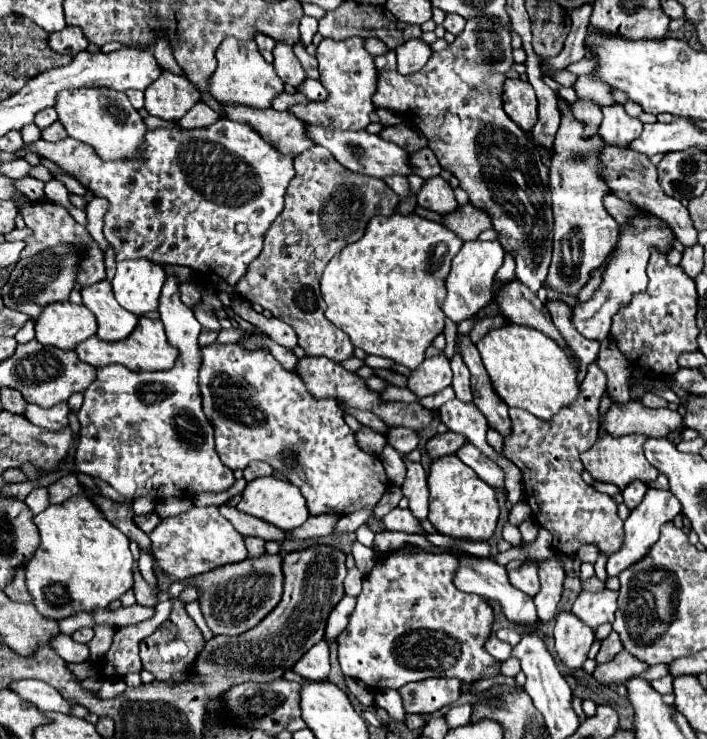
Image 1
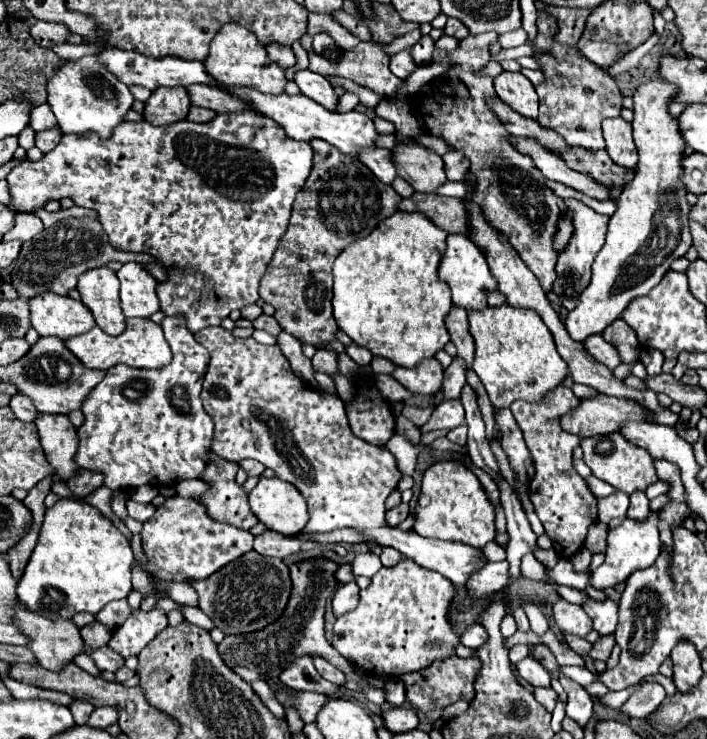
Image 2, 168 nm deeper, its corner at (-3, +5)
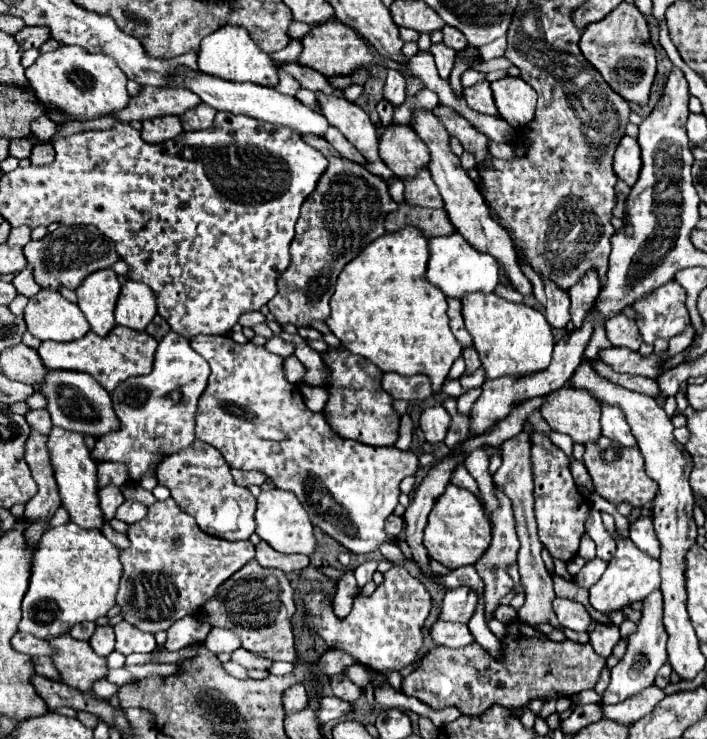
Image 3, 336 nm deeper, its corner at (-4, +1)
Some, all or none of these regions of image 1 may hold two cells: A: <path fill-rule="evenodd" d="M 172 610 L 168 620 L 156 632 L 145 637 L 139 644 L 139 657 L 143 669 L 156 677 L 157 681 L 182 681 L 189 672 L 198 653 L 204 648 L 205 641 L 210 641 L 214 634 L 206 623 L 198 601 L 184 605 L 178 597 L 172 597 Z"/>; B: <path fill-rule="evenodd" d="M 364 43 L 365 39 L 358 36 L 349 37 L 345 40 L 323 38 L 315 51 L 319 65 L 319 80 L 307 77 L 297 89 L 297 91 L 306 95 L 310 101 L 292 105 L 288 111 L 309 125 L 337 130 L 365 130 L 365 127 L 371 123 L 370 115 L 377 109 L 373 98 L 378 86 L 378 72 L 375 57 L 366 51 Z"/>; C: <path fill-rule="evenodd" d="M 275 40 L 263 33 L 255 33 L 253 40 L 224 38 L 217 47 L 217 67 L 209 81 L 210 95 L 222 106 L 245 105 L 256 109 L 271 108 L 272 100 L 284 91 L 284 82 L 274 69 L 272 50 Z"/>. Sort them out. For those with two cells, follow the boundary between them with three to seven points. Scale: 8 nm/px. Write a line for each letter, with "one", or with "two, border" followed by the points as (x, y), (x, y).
A: two, border (185, 605), (185, 611), (205, 640)
B: two, border (319, 79), (319, 82), (326, 89), (327, 97), (322, 100), (310, 100)
C: two, border (254, 40), (259, 52), (270, 62)

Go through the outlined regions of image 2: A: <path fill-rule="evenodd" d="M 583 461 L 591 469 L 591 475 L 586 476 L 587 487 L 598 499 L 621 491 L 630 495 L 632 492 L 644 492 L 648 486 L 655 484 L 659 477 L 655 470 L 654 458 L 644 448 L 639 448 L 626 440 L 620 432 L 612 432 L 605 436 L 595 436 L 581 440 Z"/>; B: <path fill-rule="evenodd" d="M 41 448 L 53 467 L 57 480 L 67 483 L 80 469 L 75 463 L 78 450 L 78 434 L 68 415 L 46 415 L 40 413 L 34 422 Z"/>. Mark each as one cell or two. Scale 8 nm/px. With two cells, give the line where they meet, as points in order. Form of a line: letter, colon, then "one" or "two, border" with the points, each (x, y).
A: two, border (591, 473), (605, 481), (614, 490)
B: one

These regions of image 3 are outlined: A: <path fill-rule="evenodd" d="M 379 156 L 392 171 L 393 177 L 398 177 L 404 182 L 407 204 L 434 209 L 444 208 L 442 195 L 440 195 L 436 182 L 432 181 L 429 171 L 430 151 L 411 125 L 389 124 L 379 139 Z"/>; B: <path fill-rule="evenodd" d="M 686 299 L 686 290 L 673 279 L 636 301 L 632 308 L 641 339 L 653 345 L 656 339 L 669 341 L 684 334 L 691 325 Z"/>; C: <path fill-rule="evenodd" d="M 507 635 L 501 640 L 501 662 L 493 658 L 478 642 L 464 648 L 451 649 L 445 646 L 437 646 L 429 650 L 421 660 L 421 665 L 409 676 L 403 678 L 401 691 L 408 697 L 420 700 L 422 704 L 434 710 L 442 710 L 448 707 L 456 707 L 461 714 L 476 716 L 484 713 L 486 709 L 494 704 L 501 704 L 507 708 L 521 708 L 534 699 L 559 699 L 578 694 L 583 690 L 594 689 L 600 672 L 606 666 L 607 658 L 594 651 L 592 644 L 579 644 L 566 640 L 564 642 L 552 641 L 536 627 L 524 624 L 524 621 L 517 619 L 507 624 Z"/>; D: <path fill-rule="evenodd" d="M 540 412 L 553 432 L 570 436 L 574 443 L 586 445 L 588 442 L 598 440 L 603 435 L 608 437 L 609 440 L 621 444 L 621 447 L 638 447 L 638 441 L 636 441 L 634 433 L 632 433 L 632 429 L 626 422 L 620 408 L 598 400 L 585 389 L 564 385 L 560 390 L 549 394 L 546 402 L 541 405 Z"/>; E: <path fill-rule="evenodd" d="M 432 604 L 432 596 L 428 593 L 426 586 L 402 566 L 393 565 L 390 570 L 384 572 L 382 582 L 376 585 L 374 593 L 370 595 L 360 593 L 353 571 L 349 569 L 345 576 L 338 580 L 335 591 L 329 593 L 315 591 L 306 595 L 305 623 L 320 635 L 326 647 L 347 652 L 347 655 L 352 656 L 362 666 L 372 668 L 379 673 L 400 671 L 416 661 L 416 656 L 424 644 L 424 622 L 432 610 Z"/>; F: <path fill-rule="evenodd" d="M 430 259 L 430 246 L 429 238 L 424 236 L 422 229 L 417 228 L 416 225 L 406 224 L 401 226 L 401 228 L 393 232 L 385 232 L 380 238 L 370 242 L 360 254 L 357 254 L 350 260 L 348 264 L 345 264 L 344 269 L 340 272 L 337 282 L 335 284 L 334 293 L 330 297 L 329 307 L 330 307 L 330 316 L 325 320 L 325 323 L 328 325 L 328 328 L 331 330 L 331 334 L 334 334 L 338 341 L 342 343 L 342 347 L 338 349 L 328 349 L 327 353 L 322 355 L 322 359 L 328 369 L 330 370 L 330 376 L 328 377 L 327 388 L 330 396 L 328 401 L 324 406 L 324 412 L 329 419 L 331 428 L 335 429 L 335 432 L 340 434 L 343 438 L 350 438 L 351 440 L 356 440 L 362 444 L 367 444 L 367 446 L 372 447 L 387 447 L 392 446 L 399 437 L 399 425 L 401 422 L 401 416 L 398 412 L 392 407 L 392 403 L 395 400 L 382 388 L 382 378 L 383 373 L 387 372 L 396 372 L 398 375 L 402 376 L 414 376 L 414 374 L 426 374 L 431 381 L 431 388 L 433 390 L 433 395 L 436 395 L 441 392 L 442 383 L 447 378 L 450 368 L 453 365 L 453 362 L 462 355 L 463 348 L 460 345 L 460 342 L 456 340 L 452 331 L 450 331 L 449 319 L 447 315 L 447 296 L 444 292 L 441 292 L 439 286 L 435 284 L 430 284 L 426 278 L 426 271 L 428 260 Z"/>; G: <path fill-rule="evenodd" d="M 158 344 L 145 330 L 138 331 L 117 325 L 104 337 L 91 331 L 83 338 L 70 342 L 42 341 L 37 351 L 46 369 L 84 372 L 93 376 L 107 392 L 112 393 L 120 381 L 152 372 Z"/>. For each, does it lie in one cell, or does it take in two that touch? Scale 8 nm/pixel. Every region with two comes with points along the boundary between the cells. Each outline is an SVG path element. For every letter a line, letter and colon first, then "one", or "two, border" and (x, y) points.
A: two, border (428, 171), (422, 170), (413, 178), (402, 180)
B: one
C: one
D: two, border (601, 401), (600, 429), (602, 434)
E: two, border (334, 591), (331, 607), (340, 617), (343, 617), (351, 610), (353, 599), (359, 593)
F: two, border (342, 347), (346, 347), (353, 353), (369, 359), (383, 372)
G: one

